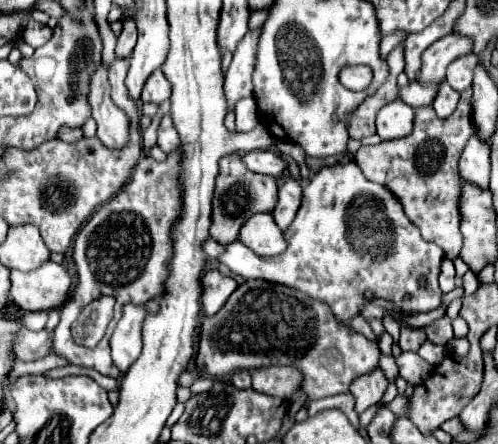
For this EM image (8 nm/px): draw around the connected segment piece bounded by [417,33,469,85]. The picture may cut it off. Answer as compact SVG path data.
M457 33L445 35L443 39L435 41L429 49L425 49L417 81L421 85L439 85L441 81L445 81L447 65L461 55L469 55L469 39Z

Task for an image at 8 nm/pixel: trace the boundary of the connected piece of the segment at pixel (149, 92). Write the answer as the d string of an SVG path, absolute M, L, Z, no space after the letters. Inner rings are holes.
M161 69L153 71L153 75L145 81L145 87L143 87L143 95L141 95L141 101L143 103L157 103L161 105L165 99L171 97L171 85L165 77L165 73L161 73Z

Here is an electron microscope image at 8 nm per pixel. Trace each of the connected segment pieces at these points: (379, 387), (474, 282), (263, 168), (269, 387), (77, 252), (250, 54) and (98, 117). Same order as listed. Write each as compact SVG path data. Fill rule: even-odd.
M379 367L369 371L369 373L365 373L365 375L361 375L361 377L357 377L353 381L353 385L349 387L351 395L357 401L355 403L355 411L363 413L367 407L377 405L381 401L383 393L385 393L385 389L387 389L387 383L389 381L387 381L385 373Z
M467 271L467 273L463 275L463 289L465 289L465 295L473 295L473 293L477 291L477 287L479 287L477 275L475 275L473 271Z
M267 149L265 151L249 151L241 159L245 159L245 165L251 171L271 175L271 177L279 177L283 173L283 169L287 167L285 161L277 153L267 151Z
M265 367L251 371L253 389L271 397L289 399L301 387L301 373L293 367Z
M171 151L165 161L155 161L153 157L141 157L141 161L137 163L137 169L133 169L133 177L125 185L125 189L121 189L121 193L117 197L113 197L113 201L107 201L105 205L101 205L101 209L97 209L93 213L89 223L85 223L81 227L81 231L77 233L75 243L73 243L73 259L75 259L75 265L79 263L79 283L75 285L73 293L69 295L69 301L61 307L61 321L59 321L59 325L55 327L55 333L53 333L53 353L55 355L67 359L73 365L91 367L91 369L95 369L103 375L121 377L121 371L113 365L113 359L111 359L109 337L111 337L117 321L121 319L123 307L127 303L135 303L135 305L145 303L153 297L159 297L165 289L165 281L169 277L169 263L171 263L171 257L173 257L173 237L171 237L171 233L173 233L173 227L179 221L181 211L183 211L179 175L181 175L181 151ZM101 295L113 295L117 299L115 317L111 321L105 337L99 341L99 345L95 349L77 347L71 339L71 325L79 317L81 309Z
M249 31L241 45L237 47L237 53L233 53L233 61L229 65L229 71L225 73L225 99L229 111L235 109L239 99L253 97L253 83L251 75L255 69L255 53L257 53L257 35L259 31Z
M101 65L97 73L93 73L93 81L89 83L89 103L93 119L97 121L97 137L109 149L123 149L129 143L131 121L127 113L117 107L109 97L109 81L107 67Z

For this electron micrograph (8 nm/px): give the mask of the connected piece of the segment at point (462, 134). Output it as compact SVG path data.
M469 87L461 93L459 105L453 115L439 119L433 107L417 107L413 131L407 137L381 141L379 145L373 145L373 147L361 147L355 153L355 163L361 167L363 175L369 181L385 185L393 195L397 195L397 199L401 201L401 205L405 209L405 215L419 227L421 235L427 241L437 243L449 259L459 257L459 251L463 245L461 231L459 231L461 215L457 215L457 197L461 191L461 177L457 173L457 161L461 157L461 149L465 147L465 141L469 141L469 137L473 133L475 133L475 129L473 129L473 121L471 121L471 87Z

